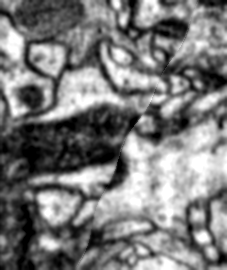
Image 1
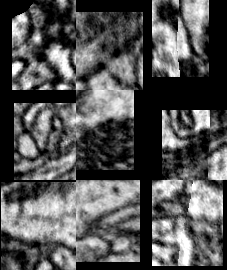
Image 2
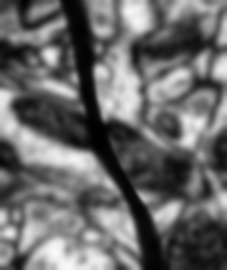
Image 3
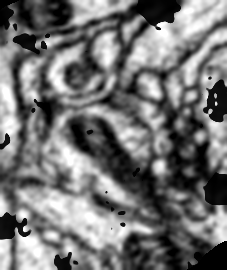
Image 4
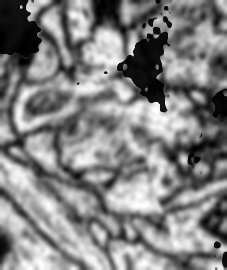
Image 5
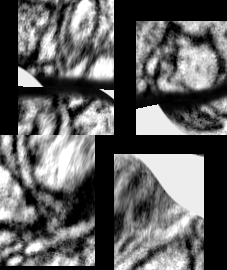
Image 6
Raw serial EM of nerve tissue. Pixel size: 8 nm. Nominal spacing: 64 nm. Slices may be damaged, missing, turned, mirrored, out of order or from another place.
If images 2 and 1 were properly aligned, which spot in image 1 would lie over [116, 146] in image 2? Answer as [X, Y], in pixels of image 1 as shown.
[109, 129]

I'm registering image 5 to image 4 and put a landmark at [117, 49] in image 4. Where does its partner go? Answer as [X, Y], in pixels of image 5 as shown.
[55, 45]

